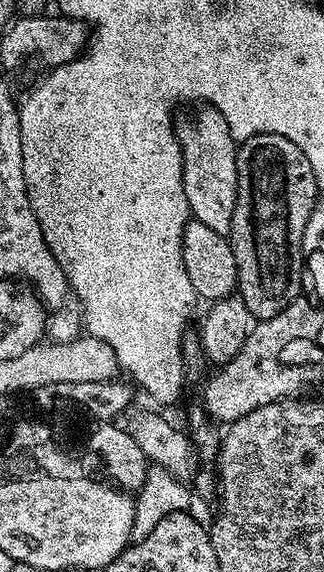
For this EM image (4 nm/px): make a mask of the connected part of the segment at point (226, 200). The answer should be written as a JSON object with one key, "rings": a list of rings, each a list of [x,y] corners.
{"rings":[[[201,108],[197,118],[185,118],[176,123],[177,142],[181,145],[183,192],[187,196],[190,215],[207,224],[214,232],[228,235],[231,216],[235,216],[237,199],[237,148],[238,139],[231,136],[227,120],[218,110]]]}

